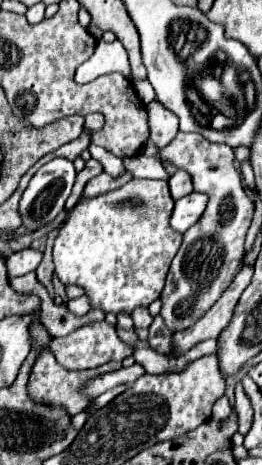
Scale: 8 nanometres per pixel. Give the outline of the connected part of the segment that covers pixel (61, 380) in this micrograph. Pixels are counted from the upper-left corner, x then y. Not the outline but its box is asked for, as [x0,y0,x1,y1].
[28,351,122,415]

